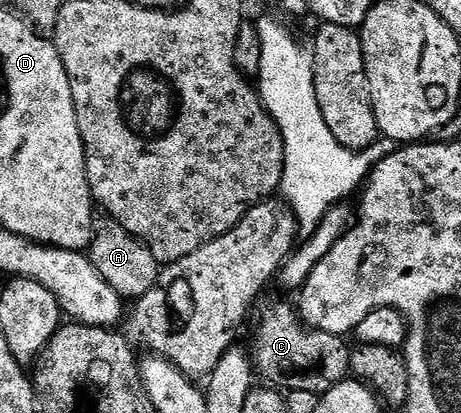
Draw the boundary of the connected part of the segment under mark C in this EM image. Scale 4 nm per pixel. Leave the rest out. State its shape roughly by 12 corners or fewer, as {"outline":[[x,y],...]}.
{"outline":[[264,308],[252,362],[286,391],[321,393],[350,375],[343,336]]}

